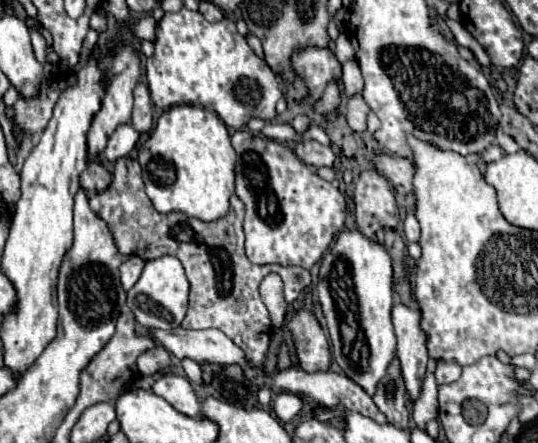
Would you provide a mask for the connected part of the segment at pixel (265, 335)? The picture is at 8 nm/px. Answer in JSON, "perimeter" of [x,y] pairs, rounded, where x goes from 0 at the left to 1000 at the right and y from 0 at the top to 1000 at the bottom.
{"perimeter":[[[227,354],[216,363],[208,418],[190,436],[167,440],[167,472],[190,499],[197,499],[212,535],[212,553],[223,562],[223,571],[257,576],[227,594],[223,603],[223,630],[230,657],[238,657],[257,634],[271,585],[290,585],[312,571],[331,580],[353,634],[353,693],[336,738],[361,745],[401,738],[413,752],[420,752],[442,783],[454,788],[457,810],[468,824],[476,828],[491,824],[506,738],[494,688],[483,675],[480,643],[498,616],[517,616],[528,634],[532,679],[546,679],[554,661],[576,639],[576,616],[561,603],[472,598],[465,589],[457,589],[454,603],[454,526],[450,526],[454,467],[439,440],[431,440],[424,485],[394,503],[379,503],[342,481],[301,485],[283,467],[268,431],[257,363],[245,354]]]}

